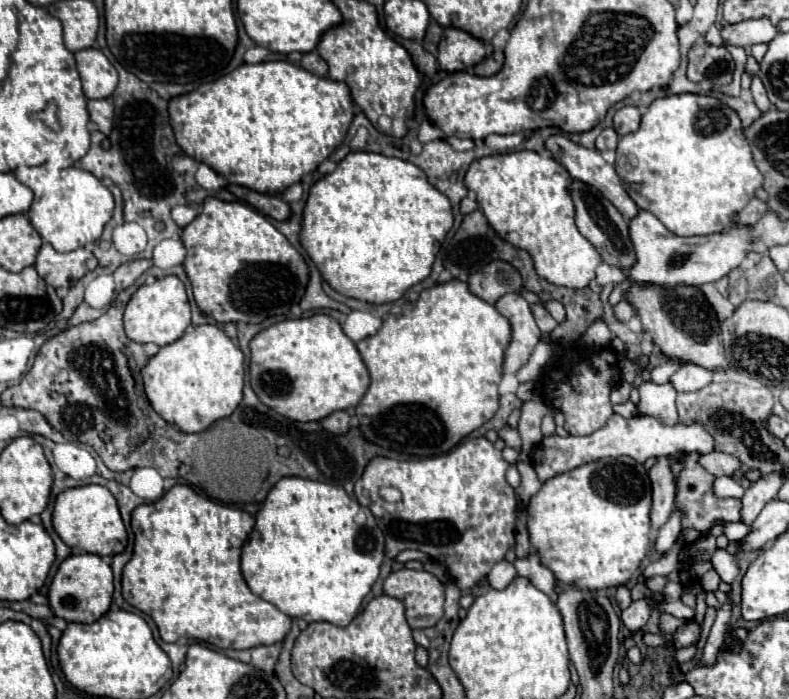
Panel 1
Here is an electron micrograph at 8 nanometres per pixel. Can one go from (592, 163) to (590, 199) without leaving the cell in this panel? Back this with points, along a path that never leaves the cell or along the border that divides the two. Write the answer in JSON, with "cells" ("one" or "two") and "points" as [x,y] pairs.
{"cells":"two","points":[[572,179],[578,179],[580,182],[587,183],[588,186],[599,190],[600,194],[603,194],[604,198],[611,201],[628,222]]}

